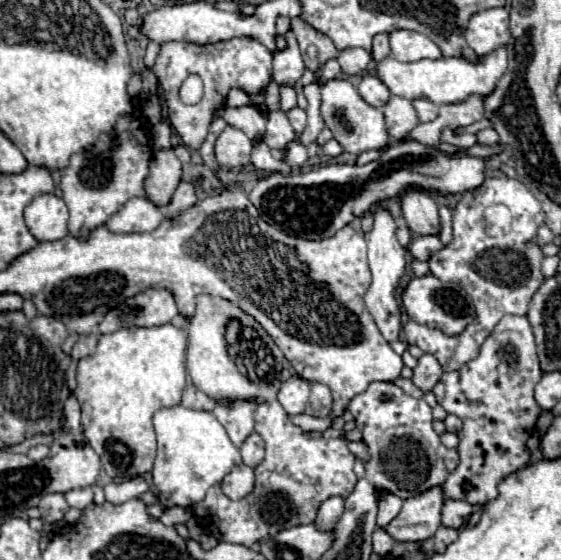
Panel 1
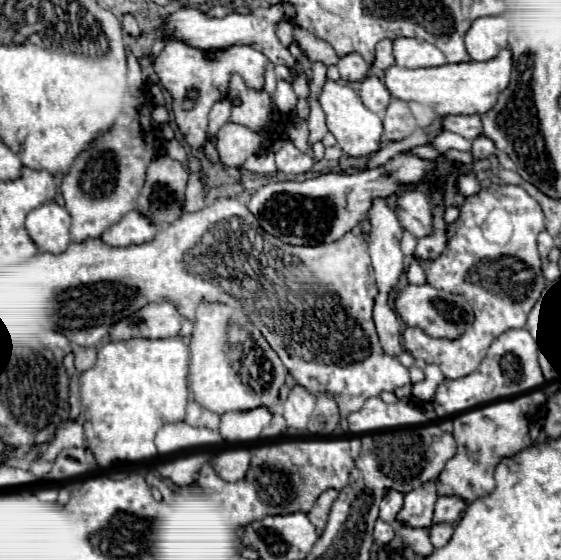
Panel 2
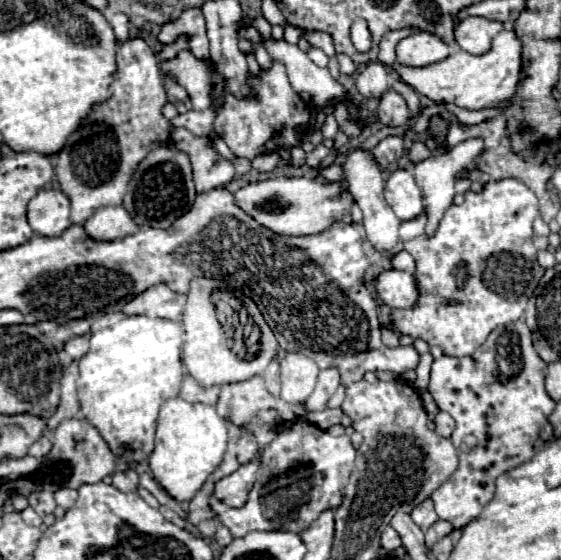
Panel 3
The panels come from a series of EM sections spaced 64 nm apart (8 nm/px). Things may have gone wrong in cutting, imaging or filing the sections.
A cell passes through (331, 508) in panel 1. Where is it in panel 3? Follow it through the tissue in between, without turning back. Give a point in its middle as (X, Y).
(320, 537)

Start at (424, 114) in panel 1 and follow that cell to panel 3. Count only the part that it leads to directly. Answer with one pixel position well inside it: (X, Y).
(411, 97)

